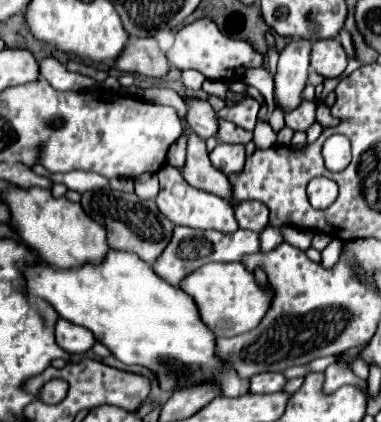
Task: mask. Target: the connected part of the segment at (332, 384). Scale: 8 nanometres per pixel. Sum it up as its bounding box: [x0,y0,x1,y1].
[324,364,364,394]

